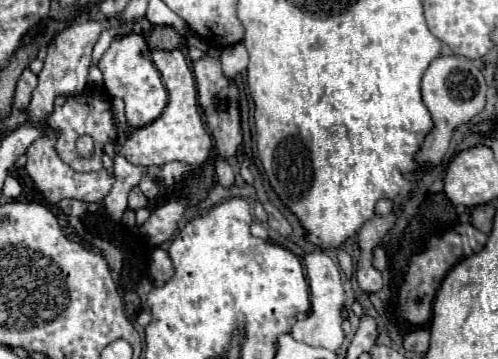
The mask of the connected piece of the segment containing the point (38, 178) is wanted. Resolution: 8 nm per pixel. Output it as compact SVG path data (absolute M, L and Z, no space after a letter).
M51 131L51 133L43 135L41 139L37 139L27 149L25 169L31 175L35 189L51 205L59 203L61 199L79 199L79 201L99 201L99 199L103 199L113 187L113 177L109 177L105 169L101 169L99 173L77 173L71 165L67 165L59 159L59 155L55 153L55 147L53 147L53 139L55 139L55 133Z

